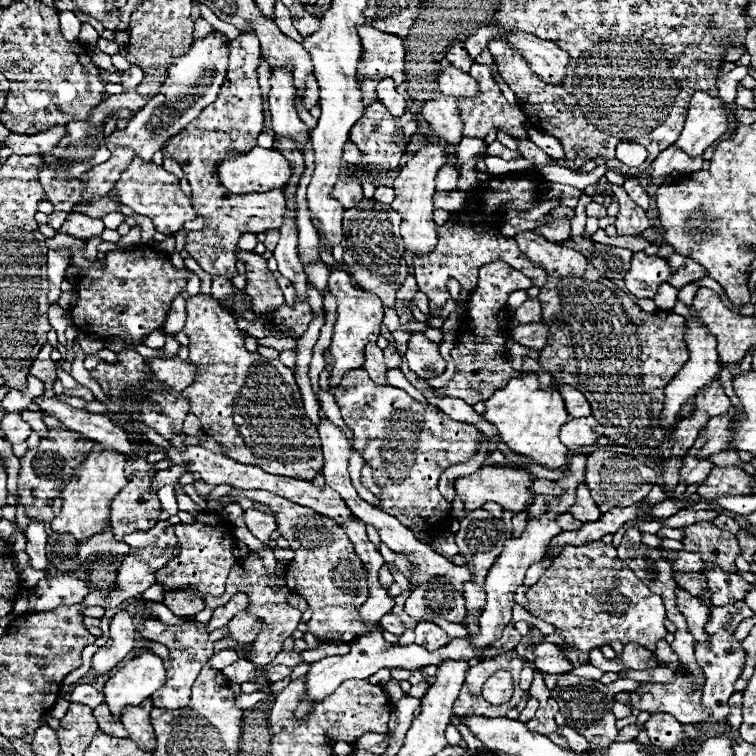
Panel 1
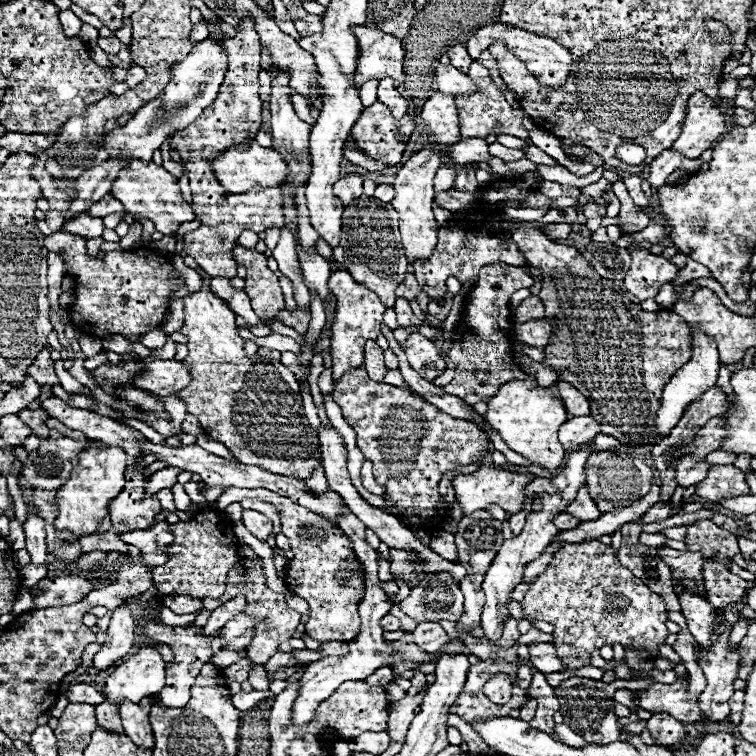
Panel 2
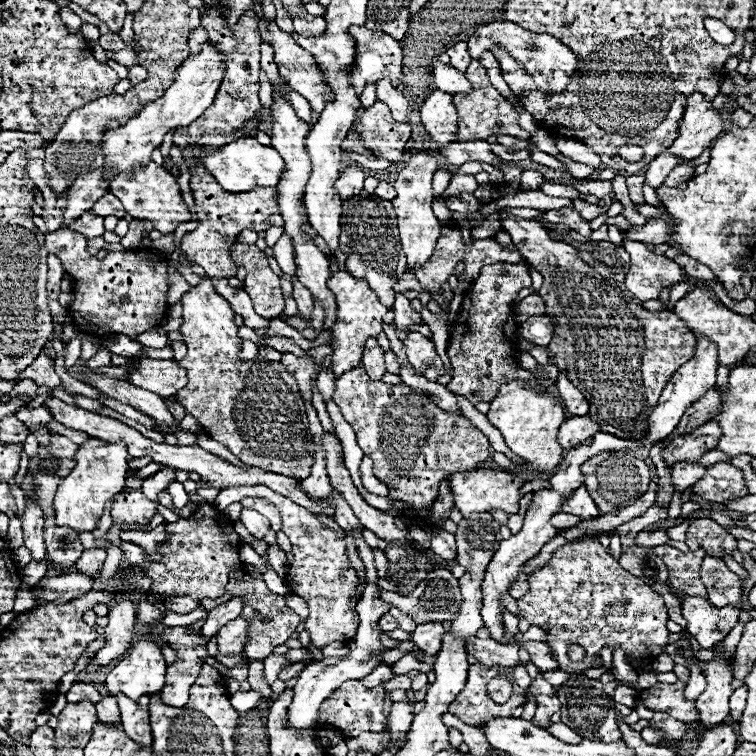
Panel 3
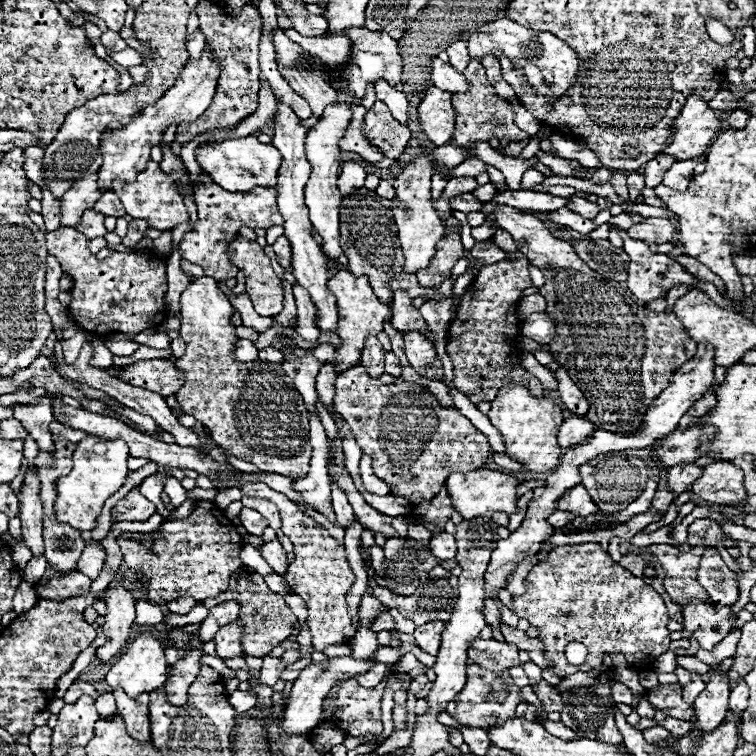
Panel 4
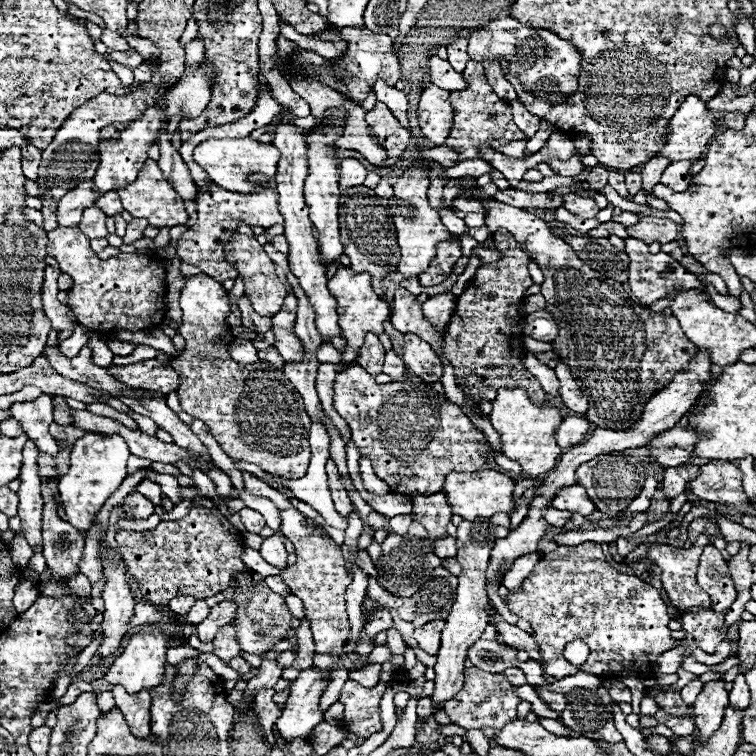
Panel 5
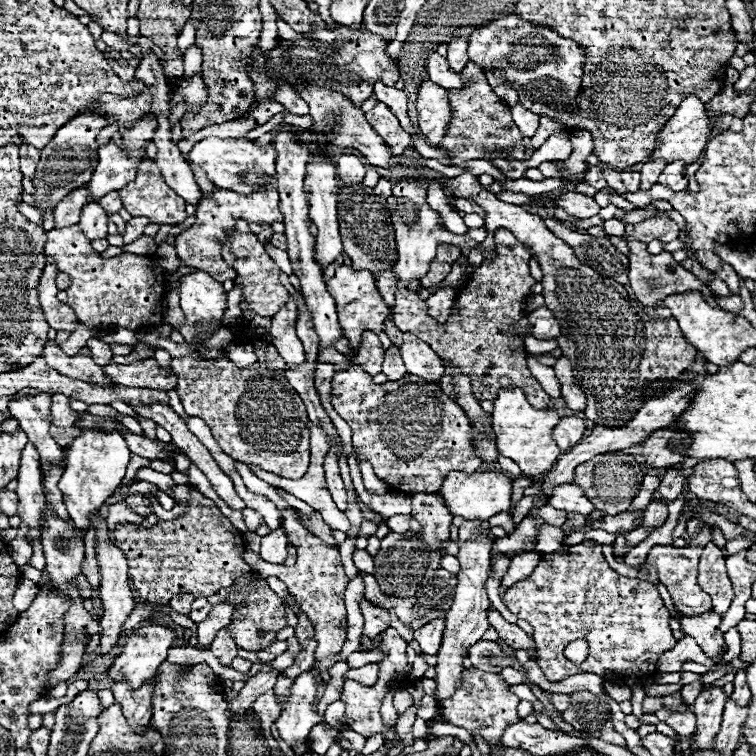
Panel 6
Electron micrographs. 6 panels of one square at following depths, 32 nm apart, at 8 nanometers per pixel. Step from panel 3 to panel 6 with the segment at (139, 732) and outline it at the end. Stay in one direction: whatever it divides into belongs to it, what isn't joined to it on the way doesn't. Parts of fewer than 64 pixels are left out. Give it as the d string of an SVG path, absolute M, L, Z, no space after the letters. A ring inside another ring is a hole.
M124 680L114 682L114 686L112 686L116 702L122 706L128 724L132 724L136 728L136 732L144 732L146 726L150 724L154 686L156 684L146 682L138 690L130 690L130 684Z

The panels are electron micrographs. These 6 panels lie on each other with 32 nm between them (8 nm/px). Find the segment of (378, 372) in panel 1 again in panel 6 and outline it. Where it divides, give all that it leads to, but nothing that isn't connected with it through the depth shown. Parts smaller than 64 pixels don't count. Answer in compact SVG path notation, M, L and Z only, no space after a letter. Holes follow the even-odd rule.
M364 332L360 348L356 350L354 364L358 364L364 372L370 376L378 374L382 370L382 360L384 360L384 348L374 332Z

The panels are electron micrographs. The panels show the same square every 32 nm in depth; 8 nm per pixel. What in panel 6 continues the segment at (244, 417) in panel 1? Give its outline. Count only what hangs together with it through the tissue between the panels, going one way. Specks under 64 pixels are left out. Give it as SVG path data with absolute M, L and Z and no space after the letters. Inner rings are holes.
M194 270L180 278L180 306L186 314L186 324L180 330L186 340L192 340L194 324L200 320L222 320L226 310L226 294L222 284L204 270ZM196 346L192 354L171 362L172 372L178 376L176 392L184 412L202 418L210 426L222 452L260 470L298 480L310 464L310 420L306 408L280 372L254 372L260 368L260 364L236 368L225 350L204 346Z

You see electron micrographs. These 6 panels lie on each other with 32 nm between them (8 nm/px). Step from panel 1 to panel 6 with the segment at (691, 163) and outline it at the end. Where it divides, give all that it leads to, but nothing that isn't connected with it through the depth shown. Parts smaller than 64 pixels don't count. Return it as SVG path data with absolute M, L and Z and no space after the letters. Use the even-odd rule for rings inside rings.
M654 160L654 162L646 162L644 166L642 166L642 172L640 172L640 176L642 176L642 180L640 180L640 190L650 190L656 182L658 182L658 176L660 176L660 172L664 170L664 160Z

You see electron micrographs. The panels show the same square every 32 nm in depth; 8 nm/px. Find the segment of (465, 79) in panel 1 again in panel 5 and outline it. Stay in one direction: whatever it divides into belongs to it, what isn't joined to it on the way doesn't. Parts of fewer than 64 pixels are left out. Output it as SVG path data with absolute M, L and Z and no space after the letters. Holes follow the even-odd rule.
M436 54L430 56L430 78L436 86L444 88L444 90L464 90L466 82L462 80L462 76L458 72L452 70L452 66L438 58Z

